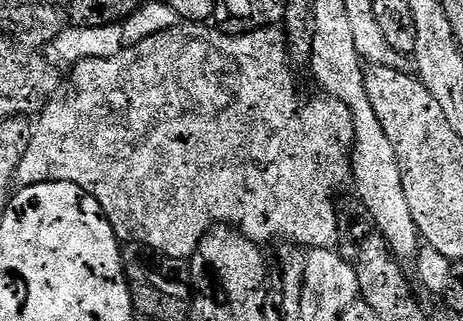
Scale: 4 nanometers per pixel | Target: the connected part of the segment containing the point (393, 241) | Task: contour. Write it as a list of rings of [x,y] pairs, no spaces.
[[[337,18],[333,24],[326,22],[315,21],[314,30],[312,32],[312,76],[318,83],[324,87],[324,92],[328,96],[333,96],[340,104],[345,104],[348,107],[348,112],[352,115],[352,146],[350,145],[350,180],[353,184],[356,183],[356,192],[360,195],[362,203],[368,207],[370,215],[376,219],[375,226],[380,235],[386,241],[387,247],[393,253],[408,256],[412,252],[412,243],[418,240],[418,233],[410,208],[404,208],[404,200],[406,194],[400,196],[400,192],[396,192],[396,172],[400,169],[396,162],[396,155],[390,146],[390,142],[386,138],[386,134],[382,130],[382,126],[376,123],[376,115],[370,106],[370,98],[366,94],[366,86],[364,85],[365,67],[362,64],[362,57],[359,50],[356,48],[356,39],[354,34],[350,34],[344,18]]]

